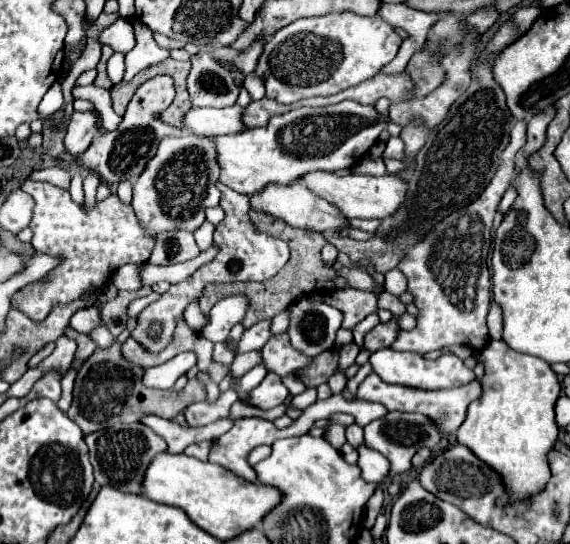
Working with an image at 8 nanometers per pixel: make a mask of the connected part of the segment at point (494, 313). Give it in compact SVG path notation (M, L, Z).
M496 301L490 305L488 313L488 327L490 327L490 339L502 339L502 309Z

